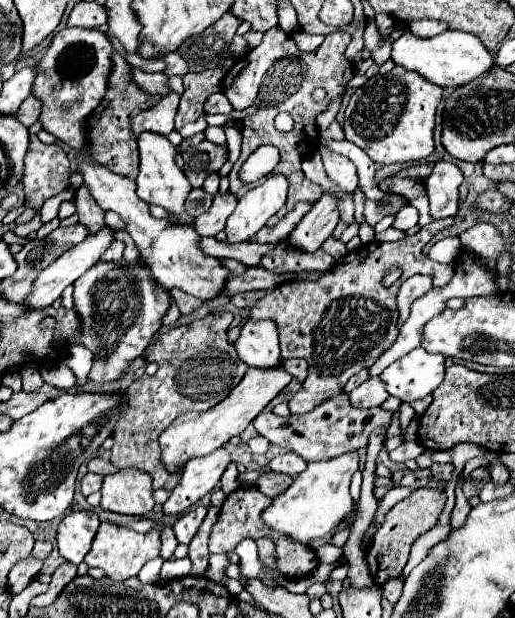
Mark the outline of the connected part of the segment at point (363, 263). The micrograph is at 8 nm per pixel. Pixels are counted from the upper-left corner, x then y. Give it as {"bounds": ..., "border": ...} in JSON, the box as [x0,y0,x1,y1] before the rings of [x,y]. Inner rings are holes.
{"bounds":[250,217,454,415],"border":[[[452,217],[434,221],[426,227],[422,227],[416,235],[406,237],[406,239],[396,241],[396,243],[374,241],[368,245],[360,245],[358,249],[350,251],[348,257],[344,257],[344,261],[340,261],[336,267],[332,267],[328,273],[324,273],[324,277],[320,277],[318,281],[286,281],[284,285],[268,291],[268,295],[262,297],[252,307],[250,319],[274,319],[276,321],[276,325],[280,329],[282,357],[284,359],[302,357],[310,365],[308,377],[302,383],[300,391],[288,401],[288,407],[292,413],[296,413],[296,415],[308,413],[316,407],[316,403],[340,393],[352,375],[356,375],[364,367],[372,367],[374,361],[392,345],[392,341],[396,339],[396,333],[398,333],[396,293],[398,293],[398,287],[402,285],[402,281],[406,281],[412,275],[430,275],[433,278],[432,284],[435,289],[443,288],[450,281],[450,277],[454,274],[454,264],[436,263],[436,261],[426,257],[422,253],[422,249],[432,239],[432,235],[436,231],[452,225],[452,221],[454,221]],[[392,267],[400,267],[404,273],[402,273],[402,279],[398,279],[394,285],[386,287],[382,283],[382,279]]]}

